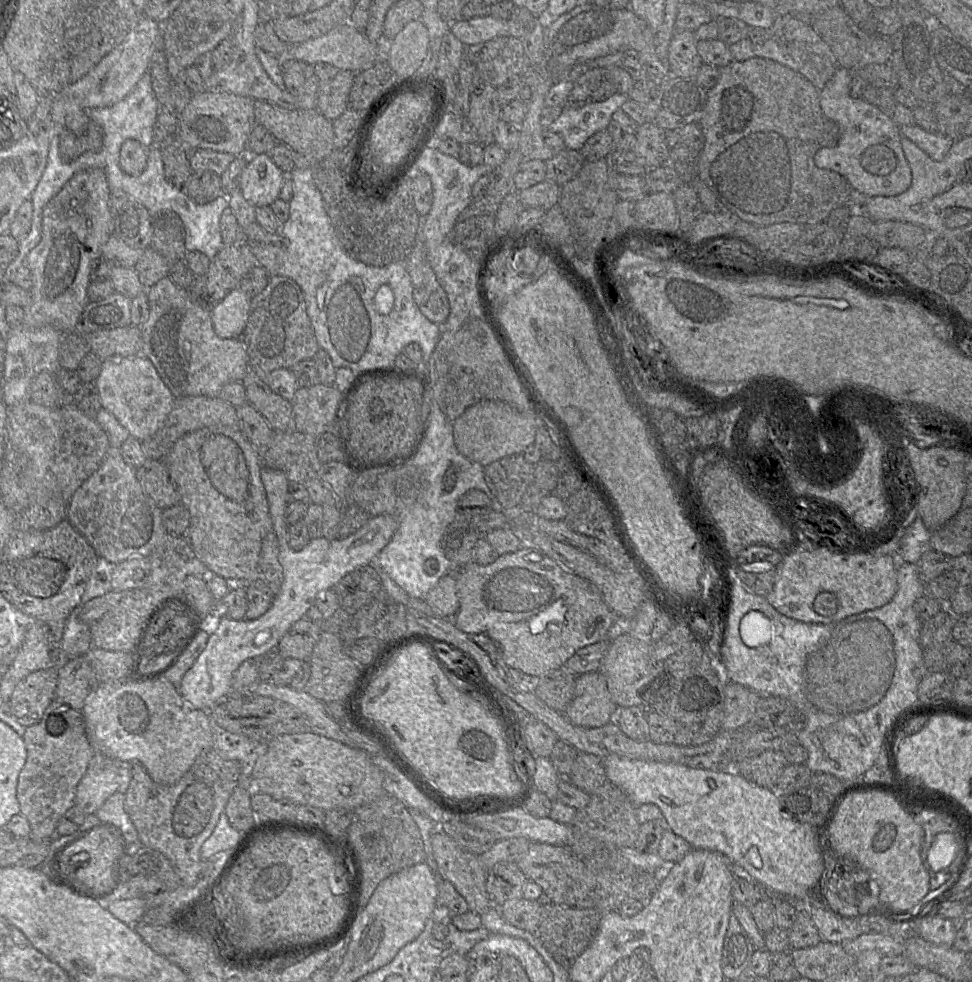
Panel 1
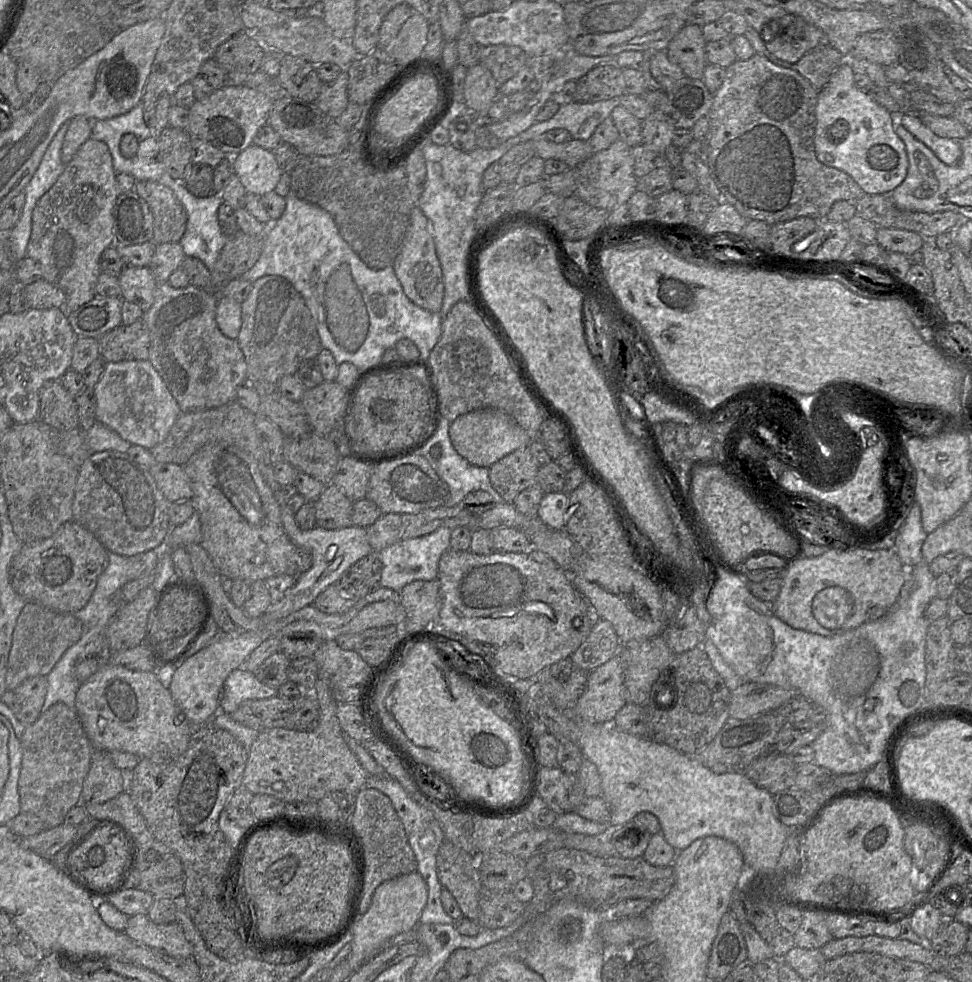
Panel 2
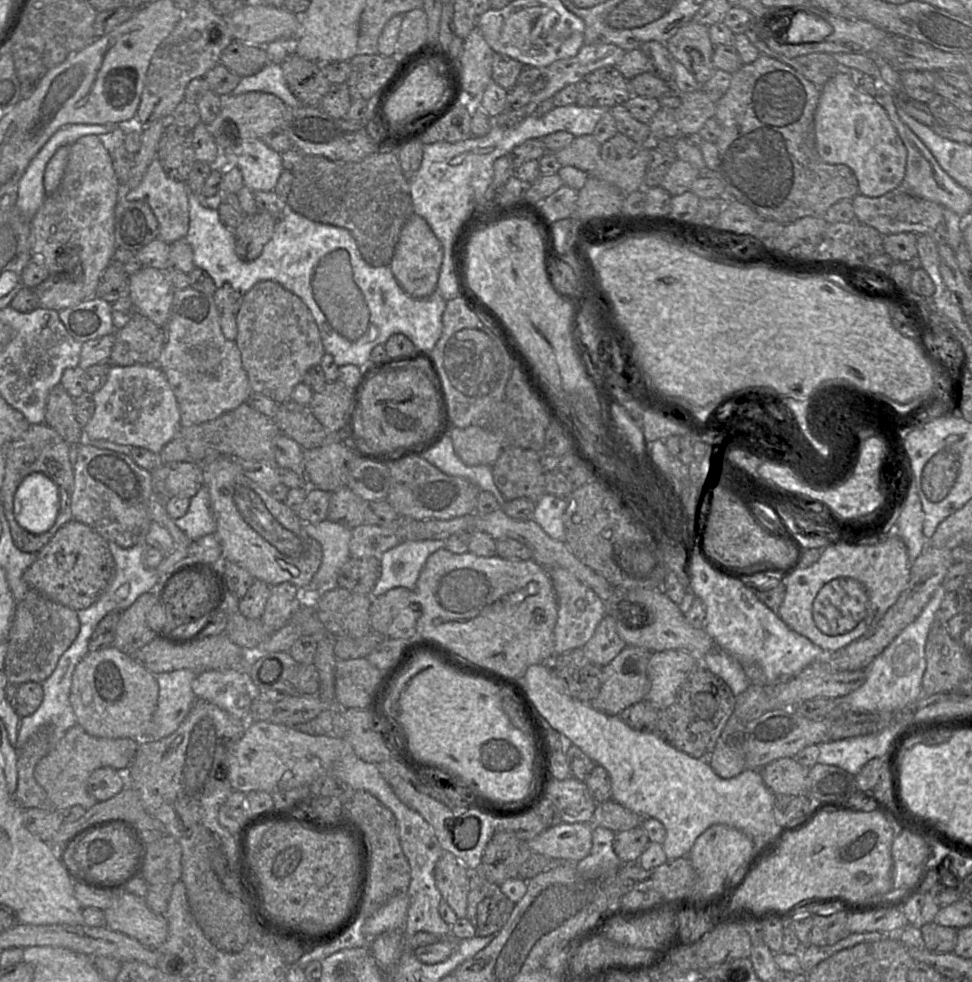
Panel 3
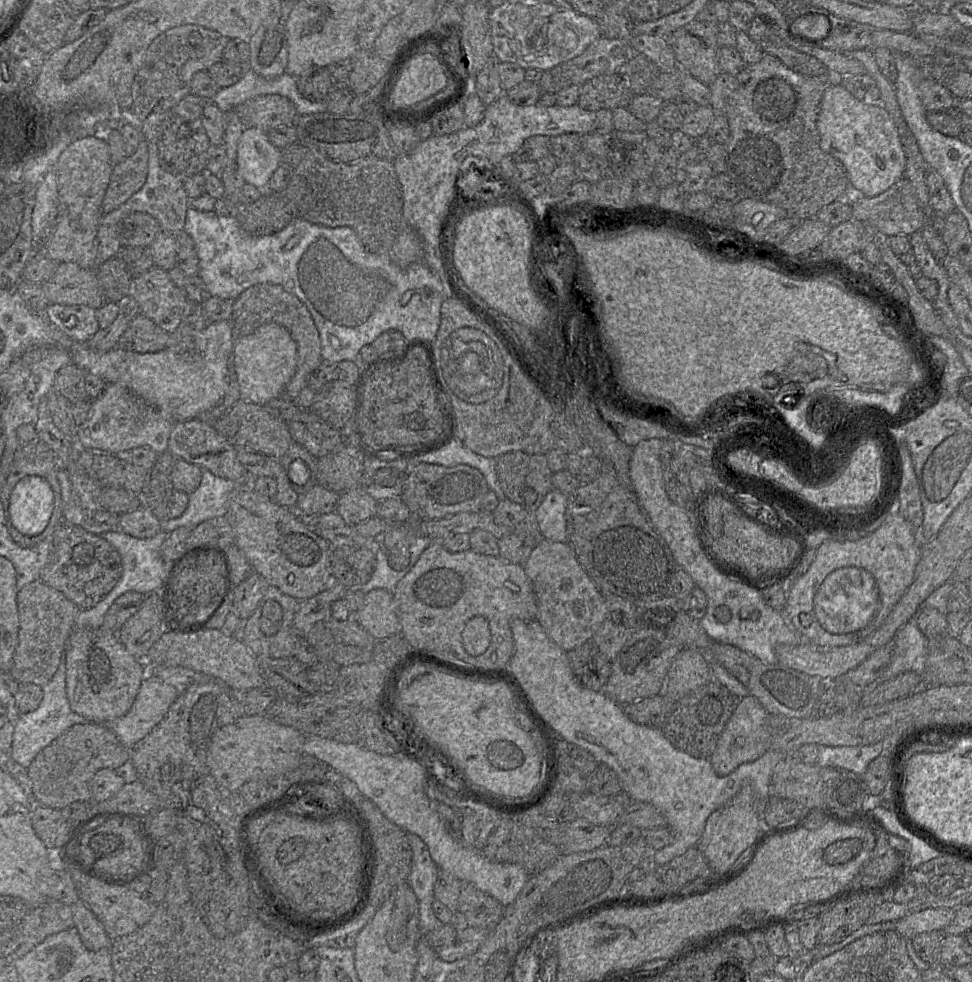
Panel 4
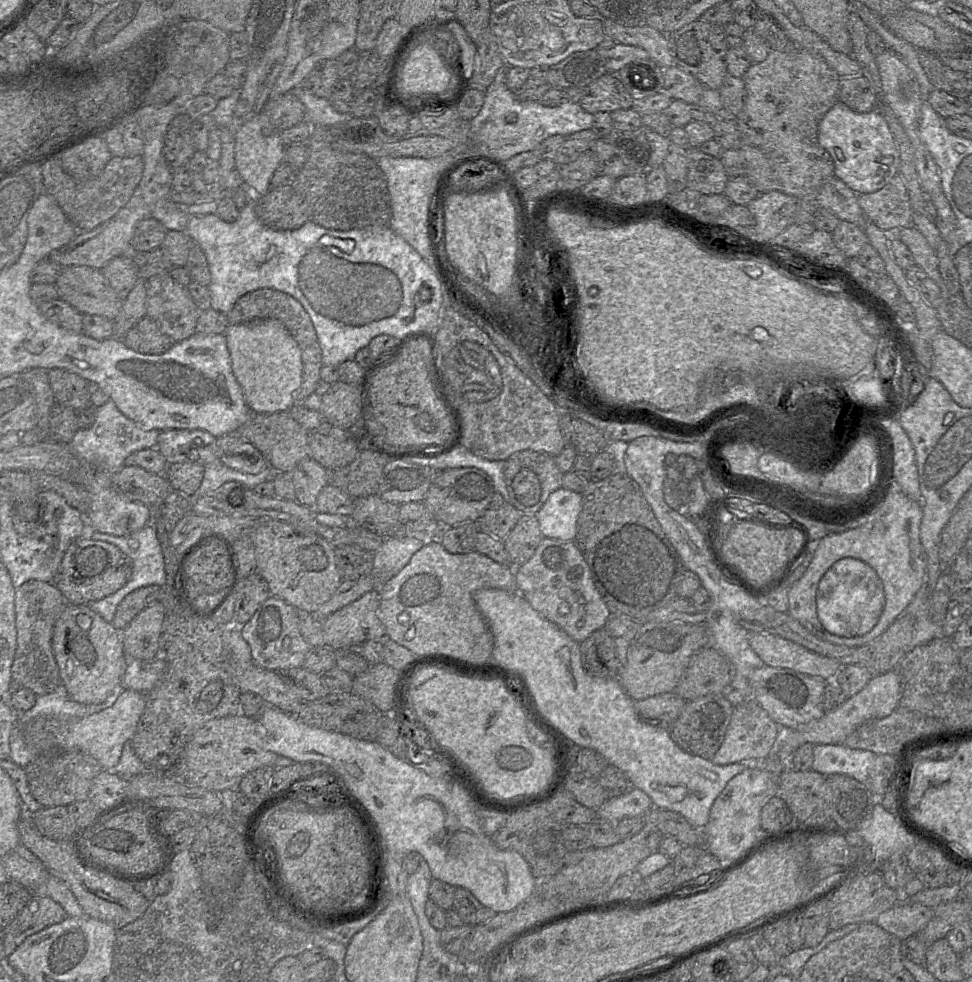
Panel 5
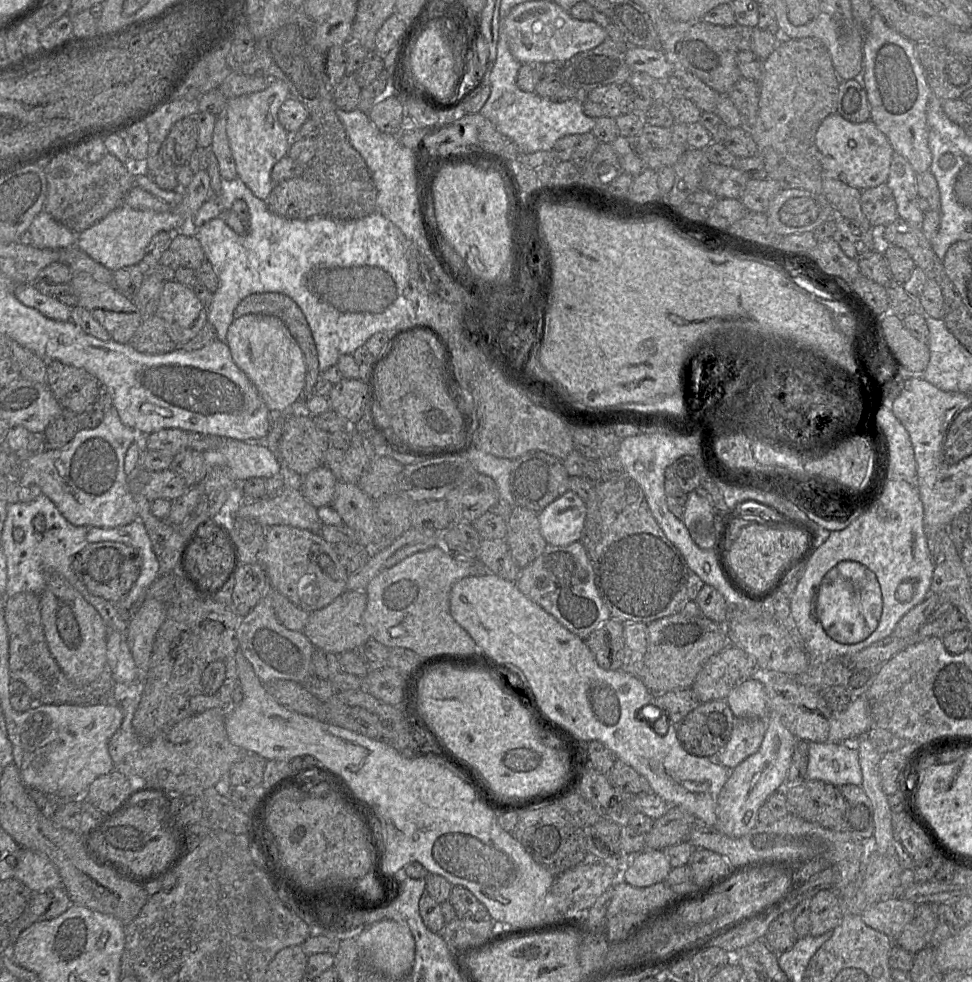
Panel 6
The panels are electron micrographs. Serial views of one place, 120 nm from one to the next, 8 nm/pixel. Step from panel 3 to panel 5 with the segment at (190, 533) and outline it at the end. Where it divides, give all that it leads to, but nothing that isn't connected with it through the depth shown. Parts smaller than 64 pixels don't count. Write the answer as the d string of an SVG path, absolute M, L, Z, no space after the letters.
M215 461L204 465L203 479L197 491L189 497L190 506L194 505L201 497L211 493L226 482L238 482L248 488L271 479L274 475L270 467L257 474L246 474L224 465L221 461Z

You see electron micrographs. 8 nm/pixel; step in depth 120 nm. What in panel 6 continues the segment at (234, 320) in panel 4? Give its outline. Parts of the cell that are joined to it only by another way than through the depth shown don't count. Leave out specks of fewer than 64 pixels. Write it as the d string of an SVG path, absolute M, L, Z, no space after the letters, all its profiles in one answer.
M254 293L245 297L238 304L234 311L234 319L249 314L276 316L283 321L303 352L306 377L302 399L310 398L320 378L320 371L316 345L300 307L285 294Z

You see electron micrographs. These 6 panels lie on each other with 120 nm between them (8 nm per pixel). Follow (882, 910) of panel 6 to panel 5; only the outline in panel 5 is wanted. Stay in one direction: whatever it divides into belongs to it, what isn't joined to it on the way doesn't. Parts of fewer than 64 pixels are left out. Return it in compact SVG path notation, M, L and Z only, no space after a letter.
M895 904L881 913L875 923L902 941L918 934L933 914L933 908L922 904Z

